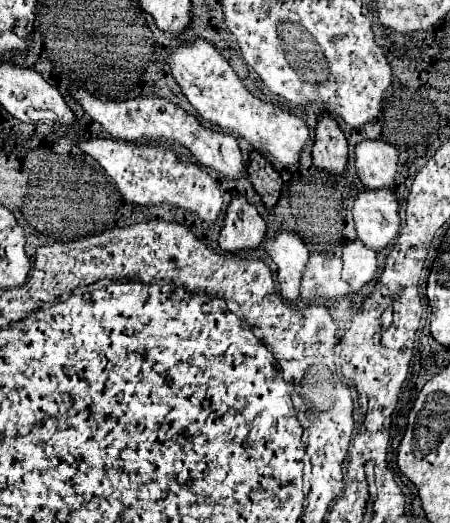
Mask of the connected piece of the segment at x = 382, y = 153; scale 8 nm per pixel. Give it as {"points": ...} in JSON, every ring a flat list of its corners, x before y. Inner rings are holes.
{"points":[[362,140,356,146,356,172,366,188,390,186,398,174,398,152,382,140]]}

